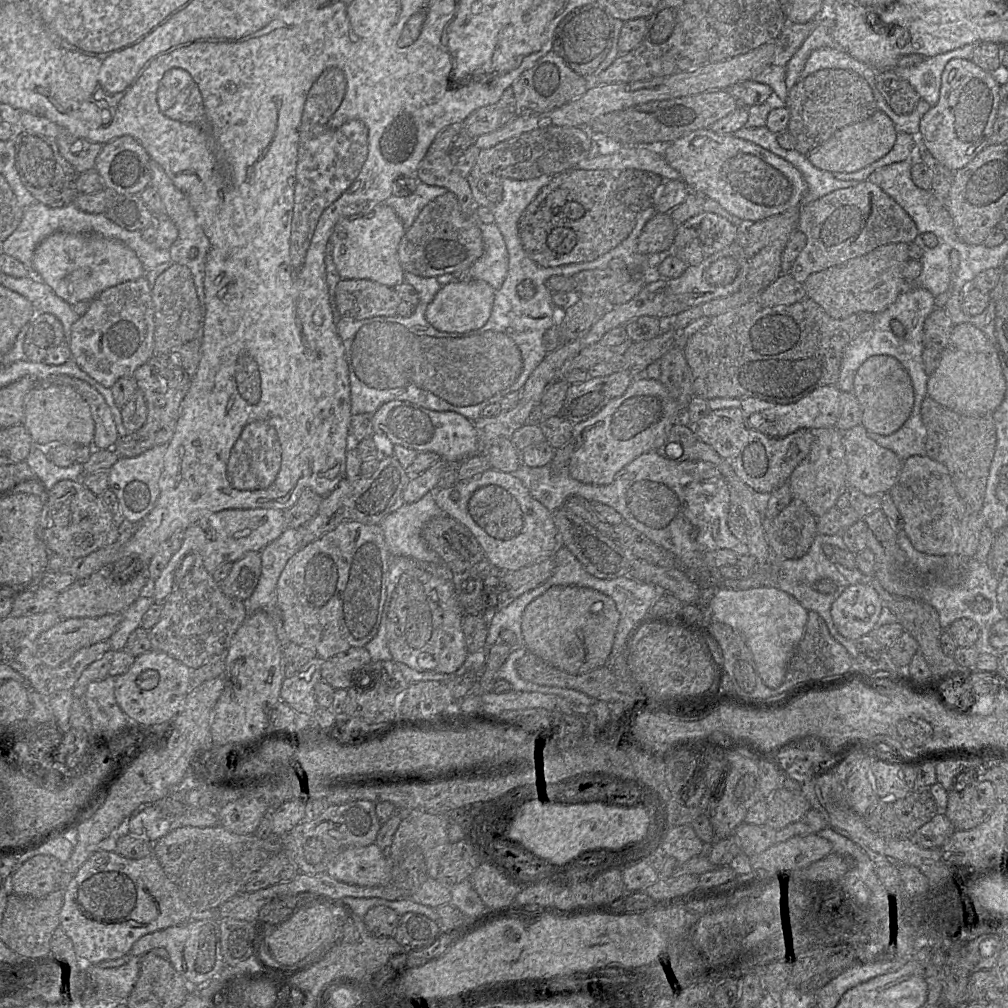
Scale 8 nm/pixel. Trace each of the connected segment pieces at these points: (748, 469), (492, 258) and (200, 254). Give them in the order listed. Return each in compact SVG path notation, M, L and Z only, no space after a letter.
M740 408L710 411L693 424L696 435L724 458L752 490L772 493L786 483L793 470L806 458L815 440L815 431L799 429L784 437L771 437L749 428Z
M476 210L473 215L470 215L470 217L474 217L481 230L484 242L484 252L482 256L469 268L469 279L478 279L484 281L495 290L498 290L506 279L508 273L509 257L504 238L495 223L481 222L476 217Z
M153 159L150 161L152 186L161 196L165 207L165 215L175 224L178 229L178 236L174 243L170 246L170 261L173 263L185 265L191 271L195 287L201 306L204 308L204 277L205 277L205 263L209 251L209 239L203 231L202 226L198 223L196 213L192 208L186 195L179 190L172 180L165 173L161 165Z

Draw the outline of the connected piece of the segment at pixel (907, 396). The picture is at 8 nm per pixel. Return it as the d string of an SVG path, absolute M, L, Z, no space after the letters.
M889 355L867 358L856 371L853 394L862 409L861 425L867 432L888 435L899 430L911 415L914 389L909 374L902 364Z

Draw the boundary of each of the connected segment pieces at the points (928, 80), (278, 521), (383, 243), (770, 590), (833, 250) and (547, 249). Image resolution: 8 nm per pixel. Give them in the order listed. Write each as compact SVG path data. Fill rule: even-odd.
M968 44L943 54L927 57L915 66L896 66L893 70L899 77L909 82L919 96L933 107L939 101L941 76L946 64L956 58L971 60L977 45L979 44Z
M227 509L210 514L184 530L182 546L172 555L161 575L142 589L140 596L151 596L155 603L163 603L172 591L176 569L191 550L198 550L204 568L212 575L224 563L234 563L247 552L260 552L285 529L285 512L279 509Z
M384 203L367 213L340 218L330 237L333 262L339 276L342 279L368 279L389 287L403 283L405 271L398 259L398 246L405 231L394 209Z
M717 578L708 589L715 590L706 605L710 622L715 620L726 624L740 634L752 652L755 665L764 684L770 688L779 687L784 681L787 664L804 635L808 611L794 597L774 587L733 590L721 588L721 583Z
M869 180L854 187L835 190L813 202L802 205L797 229L805 234L806 243L794 260L789 274L800 283L813 273L826 270L865 255L877 247L892 243L913 243L918 230L909 214L883 189Z
M569 169L554 175L525 208L518 233L527 255L542 267L590 262L626 239L637 213L617 198L617 172Z

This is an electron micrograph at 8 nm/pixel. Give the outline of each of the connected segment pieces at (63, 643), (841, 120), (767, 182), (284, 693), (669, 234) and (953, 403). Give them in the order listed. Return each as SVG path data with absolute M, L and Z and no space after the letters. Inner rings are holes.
M121 613L107 614L98 618L61 619L59 623L43 632L36 640L36 657L48 667L57 667L80 649L109 640L121 621Z
M822 69L806 78L799 77L796 84L788 92L786 107L790 111L787 131L792 134L796 141L794 150L807 156L829 140L837 131L862 122L878 111L872 88L868 82L856 72L843 69Z
M701 129L685 135L664 147L667 163L679 171L682 180L695 194L703 194L718 202L725 210L744 221L762 221L801 205L807 190L802 173L784 158L761 146L737 138Z
M317 655L291 677L285 677L280 690L280 700L295 711L308 716L318 708L314 698L314 686L322 680L322 660Z
M656 213L639 235L637 251L641 254L671 252L677 227L669 213Z
M970 323L955 325L947 346L941 351L937 369L929 375L927 395L959 414L982 417L993 414L1006 393L998 349L986 335Z

